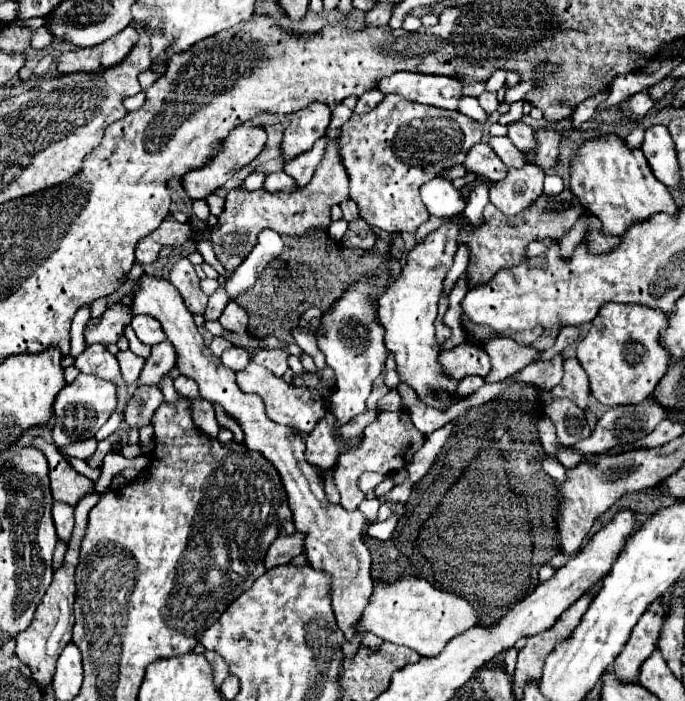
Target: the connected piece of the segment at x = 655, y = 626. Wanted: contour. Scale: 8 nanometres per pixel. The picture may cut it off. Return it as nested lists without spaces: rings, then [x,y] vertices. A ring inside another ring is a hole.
[[[663,596],[657,598],[647,612],[641,616],[637,626],[633,628],[633,634],[629,642],[625,644],[623,652],[617,656],[617,662],[613,664],[613,670],[617,676],[621,676],[623,682],[637,682],[637,670],[649,654],[657,648],[657,640],[663,628],[665,620],[665,610],[663,610]]]

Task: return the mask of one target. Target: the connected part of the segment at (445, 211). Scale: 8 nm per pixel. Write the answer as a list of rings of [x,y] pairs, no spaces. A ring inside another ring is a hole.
[[[433,178],[419,188],[419,194],[431,216],[445,218],[445,216],[463,212],[465,202],[461,202],[461,198],[457,198],[457,190],[453,188],[453,184],[449,180]]]

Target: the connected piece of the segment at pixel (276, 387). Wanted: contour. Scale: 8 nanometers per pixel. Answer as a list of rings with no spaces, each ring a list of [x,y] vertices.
[[[251,362],[245,370],[237,372],[237,384],[243,392],[257,392],[263,399],[266,406],[267,416],[282,425],[295,426],[299,432],[307,434],[313,430],[313,426],[327,414],[329,404],[331,404],[331,394],[333,394],[333,384],[331,384],[331,370],[323,368],[317,372],[303,372],[295,374],[293,382],[287,384],[275,374],[271,374],[267,368]]]

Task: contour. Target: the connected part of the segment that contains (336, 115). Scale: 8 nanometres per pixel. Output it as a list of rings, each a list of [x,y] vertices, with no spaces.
[[[337,104],[337,108],[333,110],[333,116],[331,116],[331,124],[329,124],[329,130],[337,130],[337,128],[341,128],[347,120],[349,120],[349,116],[351,116],[353,112],[345,106],[345,104]]]

